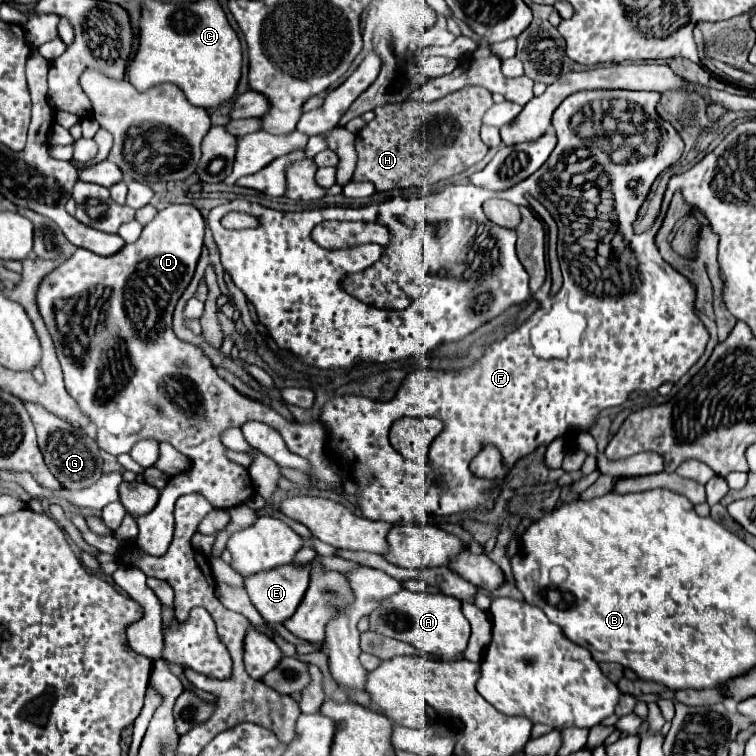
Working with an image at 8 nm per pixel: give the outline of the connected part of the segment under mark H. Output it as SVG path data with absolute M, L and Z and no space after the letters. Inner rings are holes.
M466 87L434 103L392 103L376 107L376 117L356 135L358 165L354 181L370 181L376 193L404 187L430 185L466 171L484 159L486 143L480 139L482 115L492 105L492 95L484 87Z

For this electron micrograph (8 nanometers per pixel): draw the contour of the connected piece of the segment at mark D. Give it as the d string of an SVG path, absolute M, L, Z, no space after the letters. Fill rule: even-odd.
M170 205L158 211L158 215L144 227L138 241L126 245L112 257L100 257L96 253L90 253L88 249L76 249L72 257L68 257L62 265L48 273L48 277L44 277L36 293L36 305L54 341L64 371L66 389L72 395L72 399L76 399L82 413L88 419L92 419L98 427L96 443L100 445L100 449L104 449L110 455L120 455L130 453L134 443L138 443L140 439L156 439L160 443L168 441L192 461L192 467L188 471L170 477L168 485L160 492L156 507L148 515L136 519L138 537L134 545L140 551L156 557L164 555L172 541L174 520L171 518L171 511L178 497L188 493L202 493L216 509L230 509L240 503L246 503L248 497L254 495L248 471L228 461L224 455L226 447L220 443L220 433L224 429L242 427L242 423L246 423L248 419L272 425L282 435L286 447L292 453L308 459L308 463L312 465L310 477L316 481L316 489L330 491L338 487L338 475L330 469L326 455L322 451L326 445L326 431L318 421L288 421L282 415L278 415L272 407L248 399L216 373L216 367L212 365L210 357L204 355L200 347L180 341L174 335L174 307L194 277L196 263L202 251L204 227L206 221L202 221L202 215L194 205ZM178 359L184 359L188 367L176 367L174 361Z

